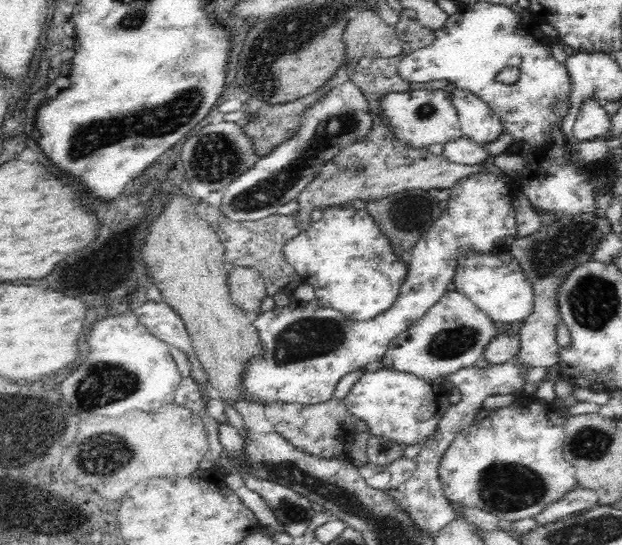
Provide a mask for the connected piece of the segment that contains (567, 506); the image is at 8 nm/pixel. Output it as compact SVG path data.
M576 486L566 496L543 509L543 512L537 513L532 519L537 522L537 526L543 526L567 515L591 510L595 505L598 505L597 493L591 489Z

